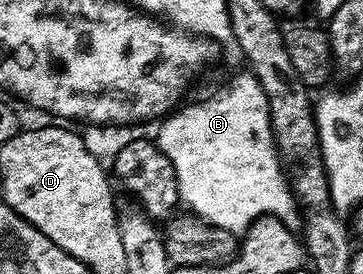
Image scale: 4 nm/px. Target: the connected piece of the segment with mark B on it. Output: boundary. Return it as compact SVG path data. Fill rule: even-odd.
M242 70L218 96L201 100L198 104L188 104L164 117L159 124L161 129L155 135L157 147L175 168L180 203L184 207L186 204L192 215L234 234L244 233L262 218L292 221L293 211L299 208L299 204L289 187L285 169L281 167L273 127L269 125L267 94L263 94L257 79Z

